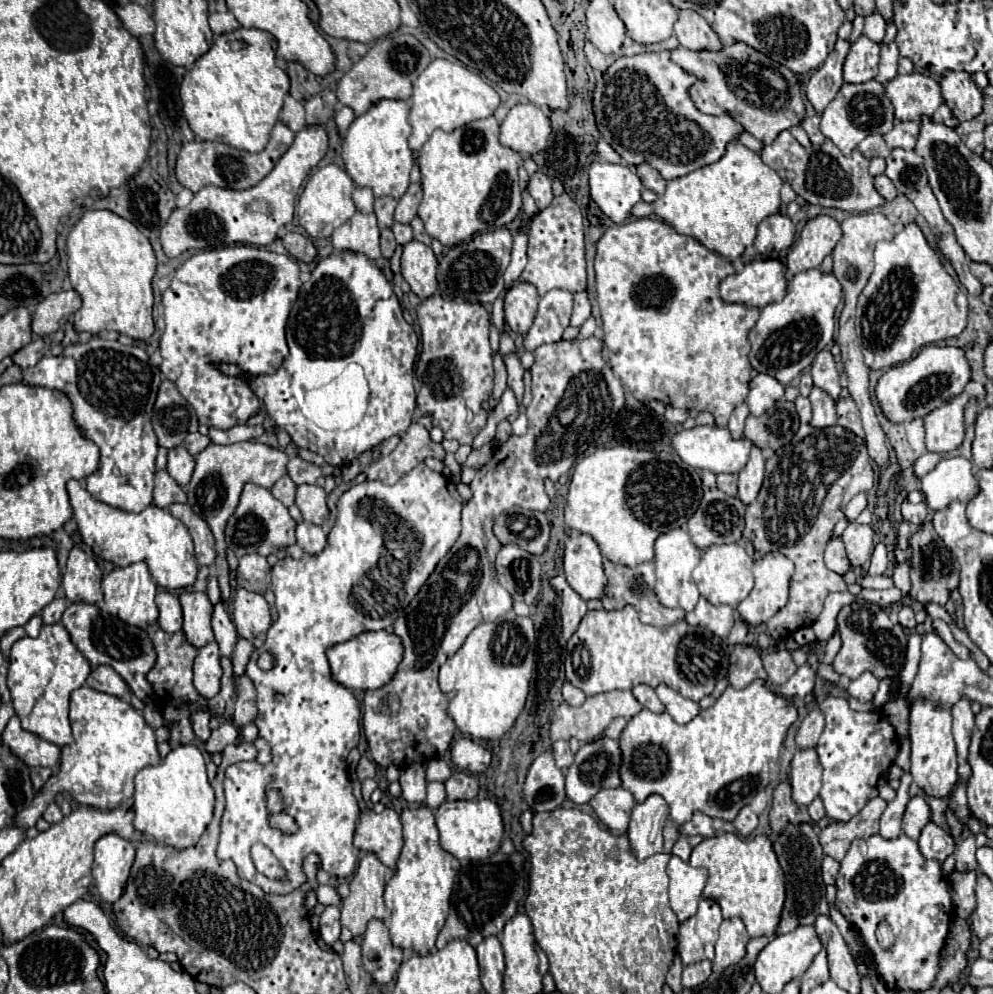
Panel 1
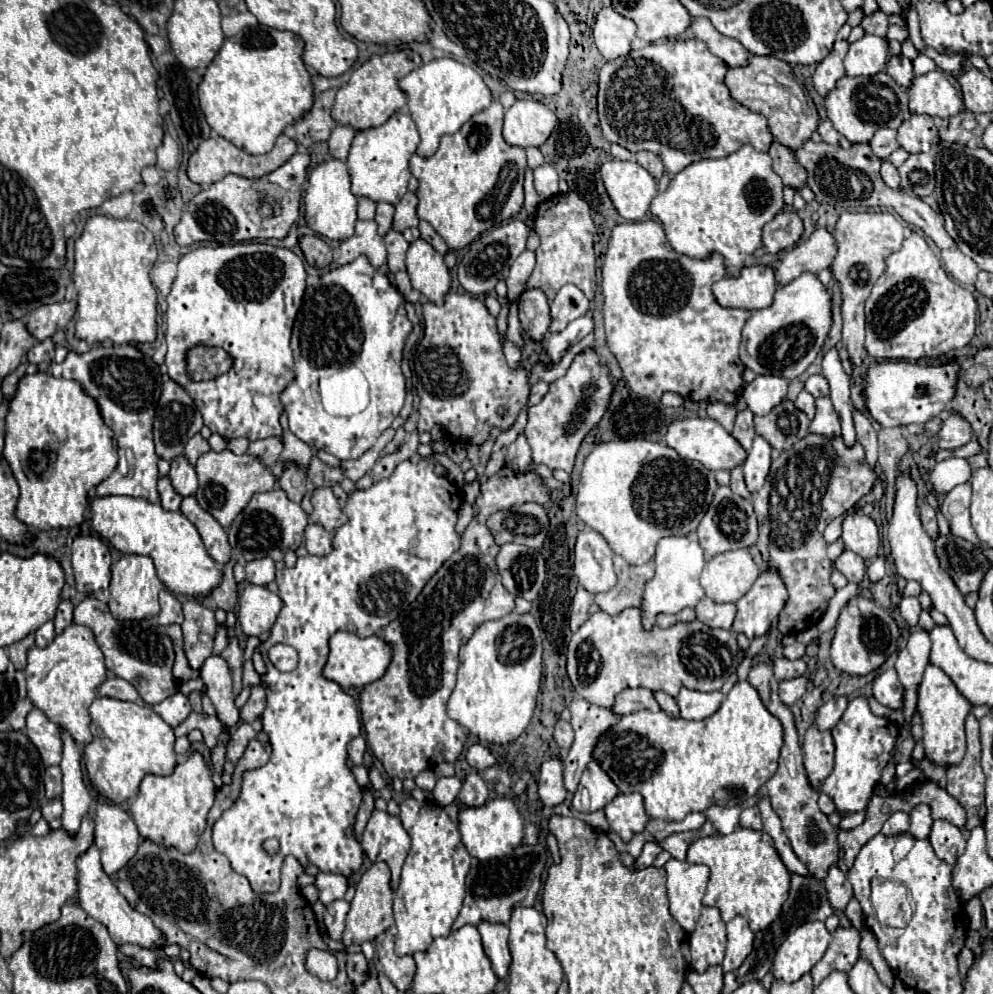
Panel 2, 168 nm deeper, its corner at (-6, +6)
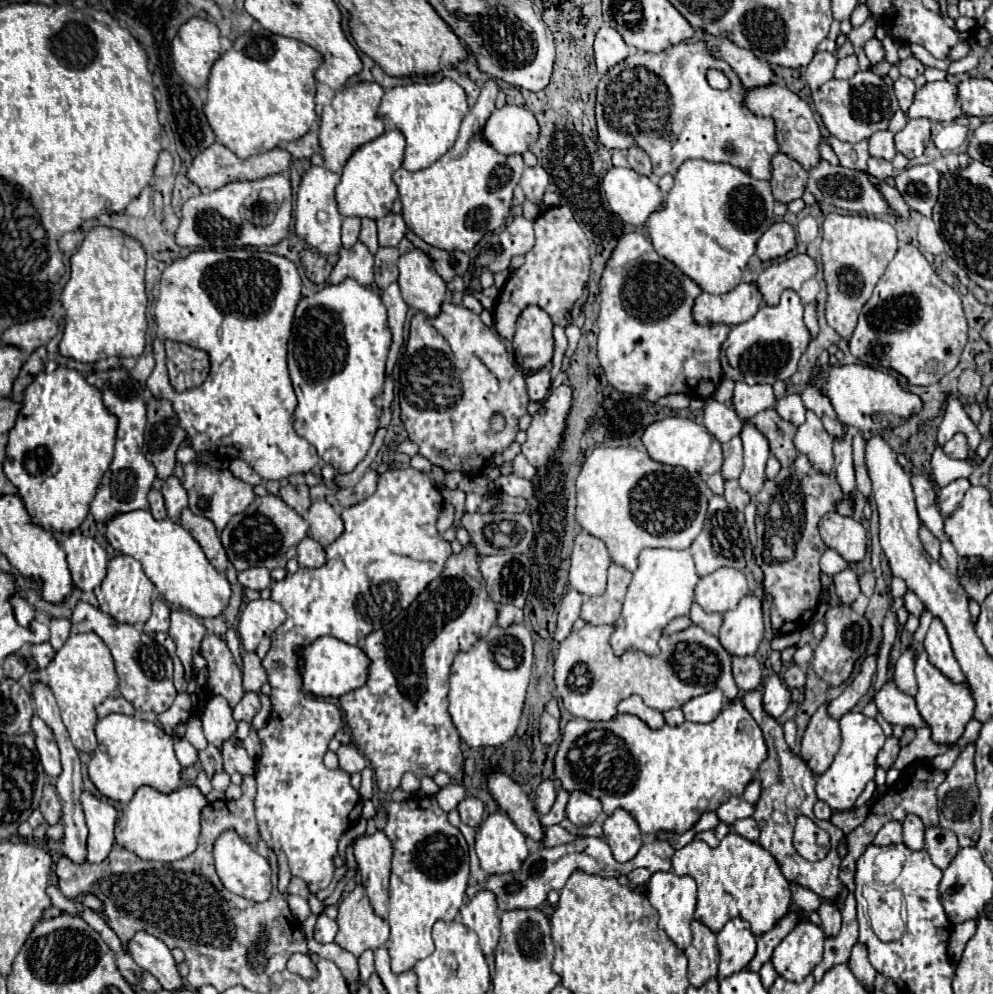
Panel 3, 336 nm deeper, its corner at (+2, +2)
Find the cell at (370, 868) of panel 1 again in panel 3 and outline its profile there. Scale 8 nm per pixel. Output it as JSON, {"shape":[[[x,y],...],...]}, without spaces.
{"shape":[[[362,885],[340,901],[336,923],[340,929],[334,943],[356,957],[366,949],[382,947],[390,935],[388,923],[374,915]]]}

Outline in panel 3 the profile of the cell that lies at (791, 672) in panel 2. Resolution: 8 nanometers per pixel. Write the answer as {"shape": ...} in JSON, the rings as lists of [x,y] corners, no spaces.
{"shape":[[[792,663],[786,667],[784,671],[784,683],[790,687],[790,689],[802,689],[804,683],[806,683],[806,669]]]}

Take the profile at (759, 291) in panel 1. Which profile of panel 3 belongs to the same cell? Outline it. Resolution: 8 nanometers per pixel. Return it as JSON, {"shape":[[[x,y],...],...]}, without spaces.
{"shape":[[[740,283],[736,289],[724,295],[700,293],[692,307],[692,317],[700,325],[724,323],[732,327],[754,317],[760,303],[762,303],[762,297],[756,285]]]}

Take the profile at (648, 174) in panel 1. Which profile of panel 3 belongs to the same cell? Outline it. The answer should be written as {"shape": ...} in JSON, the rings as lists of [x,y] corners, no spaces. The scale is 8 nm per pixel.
{"shape":[[[630,147],[626,151],[626,159],[628,159],[628,165],[640,173],[640,175],[646,175],[646,177],[652,177],[652,163],[650,163],[650,157],[646,155],[644,149],[640,147]]]}

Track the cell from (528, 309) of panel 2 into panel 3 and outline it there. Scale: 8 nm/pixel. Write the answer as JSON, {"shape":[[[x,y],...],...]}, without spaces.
{"shape":[[[528,307],[518,317],[512,345],[516,363],[526,373],[540,371],[550,363],[554,351],[552,329],[554,323],[550,315],[544,313],[540,307]]]}

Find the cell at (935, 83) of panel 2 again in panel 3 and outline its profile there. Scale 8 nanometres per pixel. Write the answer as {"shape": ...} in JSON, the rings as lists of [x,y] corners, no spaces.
{"shape":[[[950,81],[926,83],[918,89],[914,103],[908,111],[908,117],[926,117],[932,123],[954,121],[962,115],[958,87]]]}

